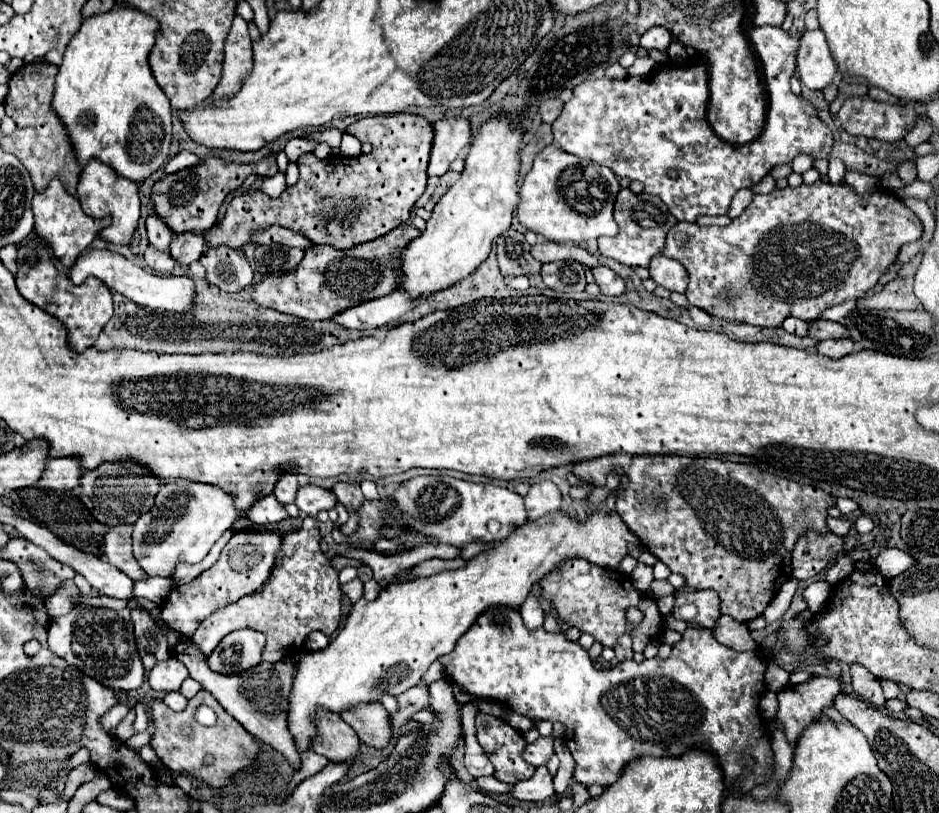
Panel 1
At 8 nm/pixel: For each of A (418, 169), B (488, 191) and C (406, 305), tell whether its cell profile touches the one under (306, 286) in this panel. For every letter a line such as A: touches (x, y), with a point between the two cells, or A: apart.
A: touches (361, 242)
B: touches (401, 255)
C: touches (363, 302)

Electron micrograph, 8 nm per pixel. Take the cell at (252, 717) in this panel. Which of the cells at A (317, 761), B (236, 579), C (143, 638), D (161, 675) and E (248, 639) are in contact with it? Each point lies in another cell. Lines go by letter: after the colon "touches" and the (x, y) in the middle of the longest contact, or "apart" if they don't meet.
A: touches (300, 760)
B: touches (178, 632)
C: touches (167, 643)
D: touches (181, 663)
E: touches (226, 673)

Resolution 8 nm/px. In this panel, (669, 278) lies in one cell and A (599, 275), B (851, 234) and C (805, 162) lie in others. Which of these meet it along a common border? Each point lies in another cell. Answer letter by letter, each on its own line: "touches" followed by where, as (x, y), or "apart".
A: apart
B: touches (682, 266)
C: apart

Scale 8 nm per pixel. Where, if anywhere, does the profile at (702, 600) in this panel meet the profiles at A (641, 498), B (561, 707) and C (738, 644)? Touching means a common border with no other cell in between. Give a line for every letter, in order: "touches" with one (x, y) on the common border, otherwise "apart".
A: touches (712, 590)
B: touches (703, 627)
C: touches (716, 622)

